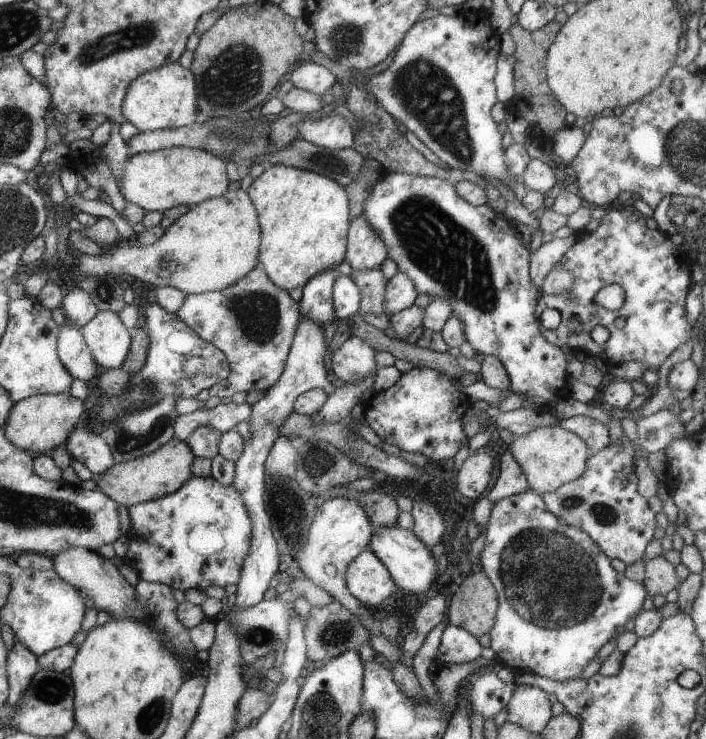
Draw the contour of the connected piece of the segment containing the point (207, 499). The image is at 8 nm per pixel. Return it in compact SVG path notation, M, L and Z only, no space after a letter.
M192 475L180 489L162 498L150 499L128 508L131 529L127 534L129 548L123 562L140 574L140 580L164 583L171 588L204 591L208 586L238 584L245 557L253 537L253 522L241 492L234 485L224 486L214 477Z

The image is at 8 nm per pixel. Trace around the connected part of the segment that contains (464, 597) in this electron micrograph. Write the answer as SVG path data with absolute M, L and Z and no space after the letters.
M484 571L464 580L450 600L448 622L480 637L495 625L499 600L497 590Z

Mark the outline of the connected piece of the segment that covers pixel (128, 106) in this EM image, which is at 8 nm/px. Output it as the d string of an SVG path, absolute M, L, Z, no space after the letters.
M179 62L147 70L130 82L122 101L122 112L139 132L194 125L202 120L197 105L195 76Z

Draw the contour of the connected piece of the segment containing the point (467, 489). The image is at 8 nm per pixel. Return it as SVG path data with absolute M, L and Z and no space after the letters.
M471 452L456 474L458 492L464 498L474 502L476 498L480 498L486 492L492 472L494 472L494 462L488 453L475 454Z

